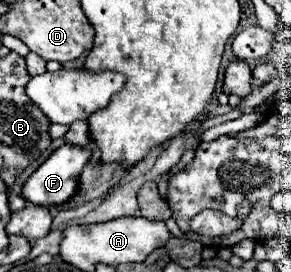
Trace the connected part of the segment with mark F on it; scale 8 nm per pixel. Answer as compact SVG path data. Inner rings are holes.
M62 145L58 151L54 151L34 173L32 177L24 183L22 187L22 197L34 205L40 207L56 207L56 205L64 205L68 203L74 195L76 195L76 187L78 187L78 179L80 179L80 171L82 167L88 163L90 159L90 151L78 145Z

